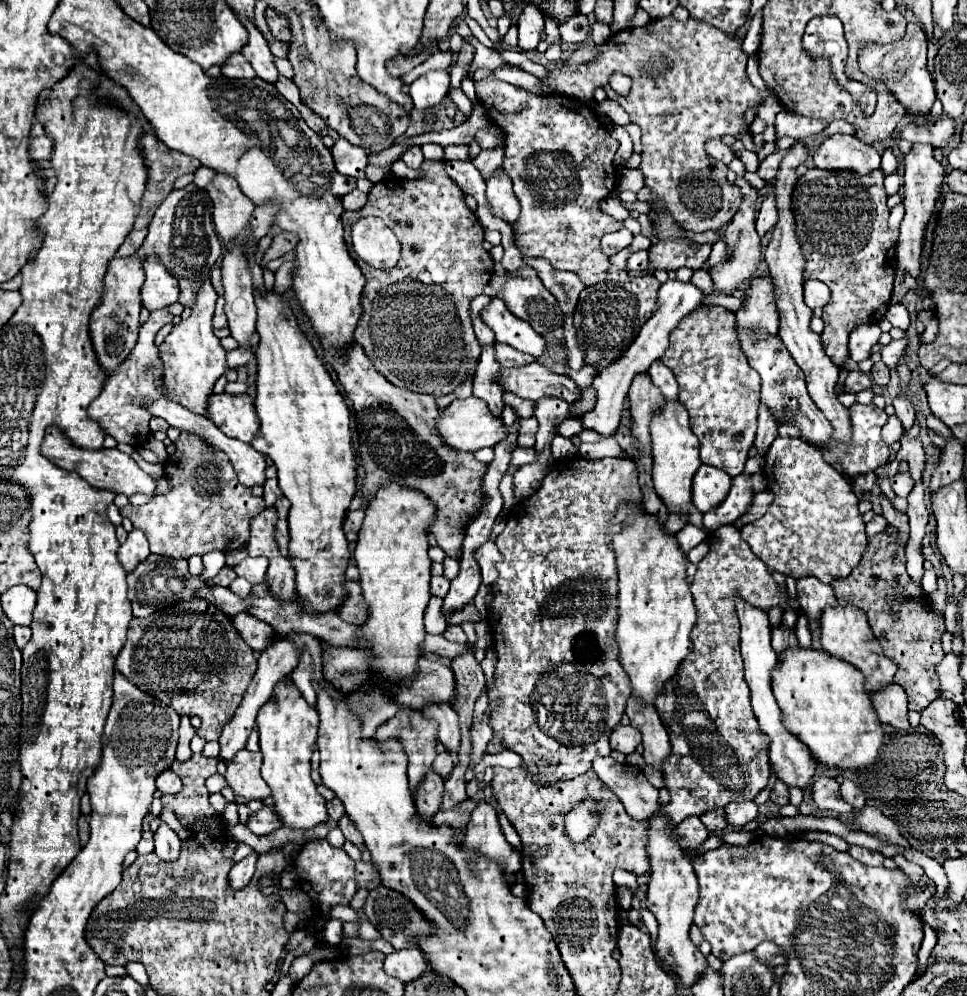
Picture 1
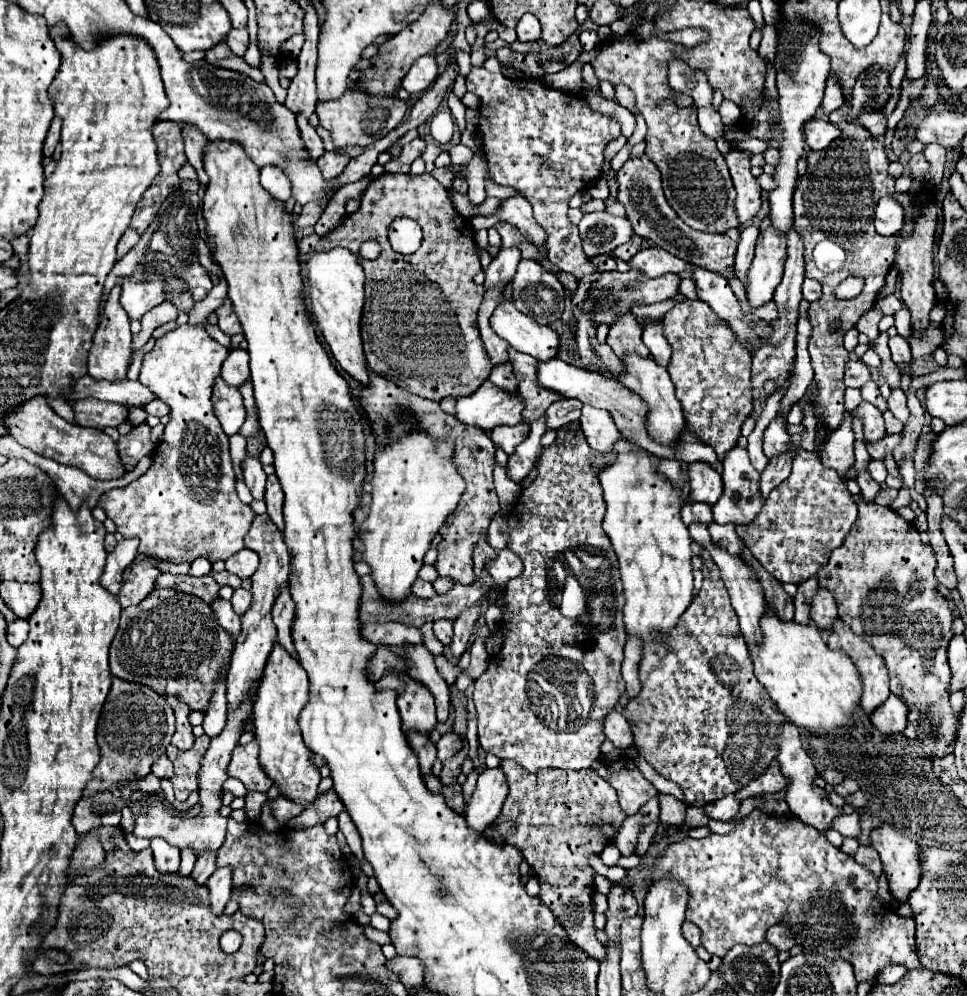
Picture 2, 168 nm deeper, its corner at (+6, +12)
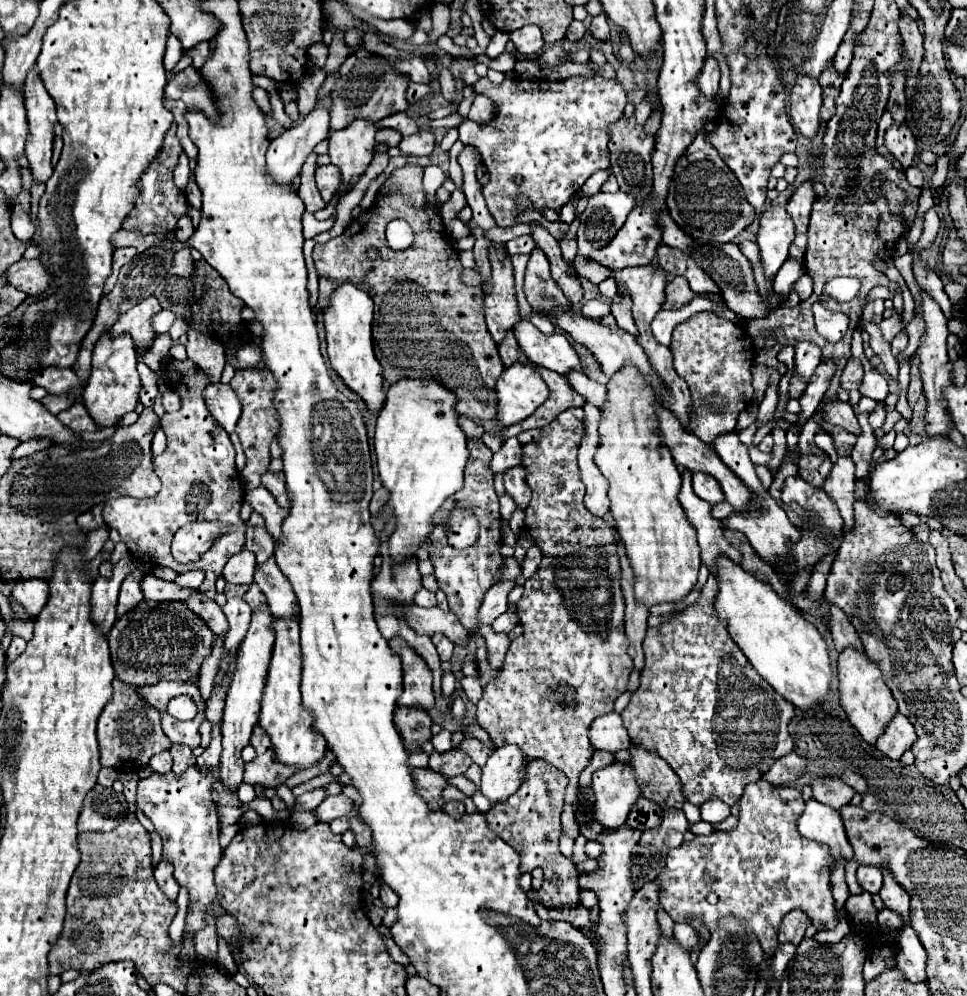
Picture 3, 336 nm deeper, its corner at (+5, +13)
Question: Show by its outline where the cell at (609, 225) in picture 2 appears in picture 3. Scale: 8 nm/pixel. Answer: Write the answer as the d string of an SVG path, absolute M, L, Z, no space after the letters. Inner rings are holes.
M600 191L592 195L578 227L578 253L590 261L592 251L606 247L616 237L634 205L636 203L632 195L626 195L622 191Z

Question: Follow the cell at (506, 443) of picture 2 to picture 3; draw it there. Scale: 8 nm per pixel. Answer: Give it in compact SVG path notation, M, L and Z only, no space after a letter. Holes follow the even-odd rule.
M510 437L502 443L500 451L494 453L490 467L494 473L504 473L506 469L520 463L522 463L522 443L516 437Z

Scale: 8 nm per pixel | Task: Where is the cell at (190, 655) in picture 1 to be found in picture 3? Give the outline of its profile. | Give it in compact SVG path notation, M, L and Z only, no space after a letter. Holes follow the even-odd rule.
M182 601L172 603L148 603L134 607L126 615L118 617L108 633L112 665L116 677L128 685L144 687L158 681L198 681L200 665L210 657L216 633L200 621Z

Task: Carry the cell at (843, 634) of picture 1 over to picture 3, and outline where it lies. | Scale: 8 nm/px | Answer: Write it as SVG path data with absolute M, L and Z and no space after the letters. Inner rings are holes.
M846 647L838 655L838 679L840 679L840 703L848 715L848 721L858 729L866 743L876 743L886 723L898 711L898 705L880 673L880 667L868 659L868 655L856 647Z

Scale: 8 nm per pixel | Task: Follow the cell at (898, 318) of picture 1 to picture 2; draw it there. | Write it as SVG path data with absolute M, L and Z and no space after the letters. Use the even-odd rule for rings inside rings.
M901 308L899 312L895 312L895 328L901 336L905 336L905 340L911 338L911 316L907 308Z

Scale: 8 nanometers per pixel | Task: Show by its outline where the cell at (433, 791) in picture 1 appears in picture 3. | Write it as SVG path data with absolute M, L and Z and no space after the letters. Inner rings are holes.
M396 707L396 727L404 739L404 745L410 753L422 751L422 745L432 739L430 717L420 709Z

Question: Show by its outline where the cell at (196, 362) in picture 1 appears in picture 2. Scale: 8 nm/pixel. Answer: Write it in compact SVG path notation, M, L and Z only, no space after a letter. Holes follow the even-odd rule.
M179 326L159 338L149 354L145 354L139 380L155 392L157 398L171 406L171 416L163 432L163 440L155 448L155 460L151 468L125 488L113 488L99 498L99 506L105 510L117 526L123 538L139 538L137 552L143 556L153 556L167 562L193 562L203 556L211 564L217 560L227 560L235 552L243 550L243 538L251 528L255 512L251 506L243 504L235 492L235 472L229 458L229 436L221 432L221 424L213 414L211 392L215 378L221 374L221 366L229 350L215 342L201 326Z

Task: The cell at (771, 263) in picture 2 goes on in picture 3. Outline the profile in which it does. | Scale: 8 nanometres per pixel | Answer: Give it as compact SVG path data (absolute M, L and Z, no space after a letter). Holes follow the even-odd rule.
M770 207L760 215L760 229L756 243L766 279L774 279L778 269L788 259L788 247L794 239L794 223L784 207Z

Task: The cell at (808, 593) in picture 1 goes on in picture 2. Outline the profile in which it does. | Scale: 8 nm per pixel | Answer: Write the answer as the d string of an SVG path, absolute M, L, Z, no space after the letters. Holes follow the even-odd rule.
M819 588L815 598L813 598L813 606L811 606L811 620L821 628L821 630L831 630L833 622L837 620L837 604L833 600L833 596Z

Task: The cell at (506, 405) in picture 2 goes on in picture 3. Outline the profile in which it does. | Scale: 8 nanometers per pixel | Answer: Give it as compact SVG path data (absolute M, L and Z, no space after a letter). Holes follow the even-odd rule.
M514 363L496 381L496 397L496 423L508 427L530 417L548 399L548 387L532 363Z

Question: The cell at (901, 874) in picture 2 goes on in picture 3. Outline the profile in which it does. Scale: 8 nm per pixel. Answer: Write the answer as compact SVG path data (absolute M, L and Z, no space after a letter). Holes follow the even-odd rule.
M888 865L882 867L884 871L884 885L880 889L880 897L884 901L884 905L896 913L900 913L904 917L904 925L908 925L908 909L910 909L910 895L904 891L904 887L900 887L900 883L896 883L894 875L888 871Z

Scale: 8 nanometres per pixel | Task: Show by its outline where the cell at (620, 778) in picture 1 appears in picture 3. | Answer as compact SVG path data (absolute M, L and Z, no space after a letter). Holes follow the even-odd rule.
M612 763L594 771L592 791L596 797L596 821L602 827L612 829L618 829L626 823L630 809L642 797L642 787L628 763Z

